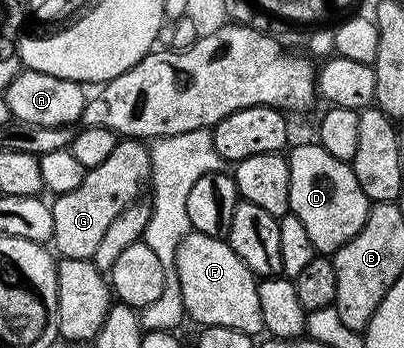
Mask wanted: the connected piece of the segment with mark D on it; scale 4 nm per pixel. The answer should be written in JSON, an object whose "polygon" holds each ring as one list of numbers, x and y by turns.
{"polygon":[[313,140,295,146,287,154,291,172,289,213,299,216,318,255,333,256,364,227,371,207,370,200,363,188,359,188,359,180,355,180,350,163,335,160,331,152]]}

